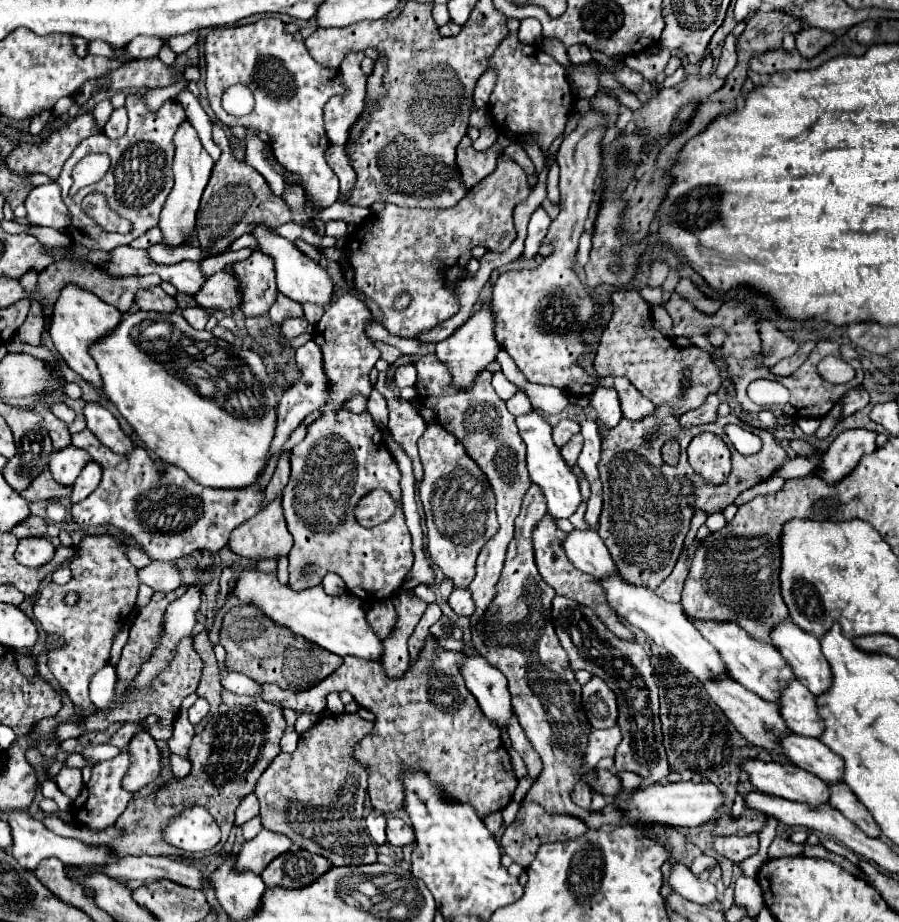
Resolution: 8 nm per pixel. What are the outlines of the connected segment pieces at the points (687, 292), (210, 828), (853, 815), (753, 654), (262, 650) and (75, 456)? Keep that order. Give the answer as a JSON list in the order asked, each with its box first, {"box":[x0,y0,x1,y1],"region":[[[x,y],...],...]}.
[{"box":[675,279,721,315],"region":[[[681,279],[679,285],[675,287],[675,293],[687,299],[697,311],[707,313],[707,315],[713,315],[721,307],[721,299],[707,299],[689,279]]]},{"box":[163,807,221,851],"region":[[[191,807],[183,815],[173,817],[163,829],[163,837],[169,845],[185,851],[205,851],[219,843],[221,829],[207,809]]]},{"box":[831,783,881,837],"region":[[[843,783],[831,785],[831,805],[841,811],[849,821],[853,821],[863,833],[869,837],[881,837],[879,825],[875,825],[875,819],[867,811],[867,807],[851,793],[851,789]]]},{"box":[693,621,795,703],"region":[[[693,621],[693,623],[701,631],[701,635],[719,649],[723,661],[727,663],[731,677],[737,683],[741,683],[743,687],[747,687],[749,691],[753,691],[761,699],[767,699],[771,703],[779,703],[779,693],[783,691],[783,685],[787,685],[787,681],[791,681],[791,679],[795,679],[795,675],[791,673],[791,665],[787,665],[787,661],[783,661],[783,657],[779,657],[779,653],[775,653],[775,647],[763,645],[763,643],[751,639],[747,635],[747,631],[741,629],[733,621],[729,621],[729,623]]]},{"box":[221,605,343,689],"region":[[[237,605],[225,613],[221,625],[221,645],[227,649],[227,667],[247,675],[257,683],[275,683],[281,689],[309,689],[341,667],[343,659],[311,645],[305,637],[275,625],[269,617],[255,615],[255,605]]]},{"box":[49,447,91,485],"region":[[[67,447],[63,451],[57,451],[51,455],[49,461],[49,471],[53,475],[53,479],[59,485],[73,485],[75,479],[79,477],[81,469],[91,461],[89,453],[77,447]]]}]

